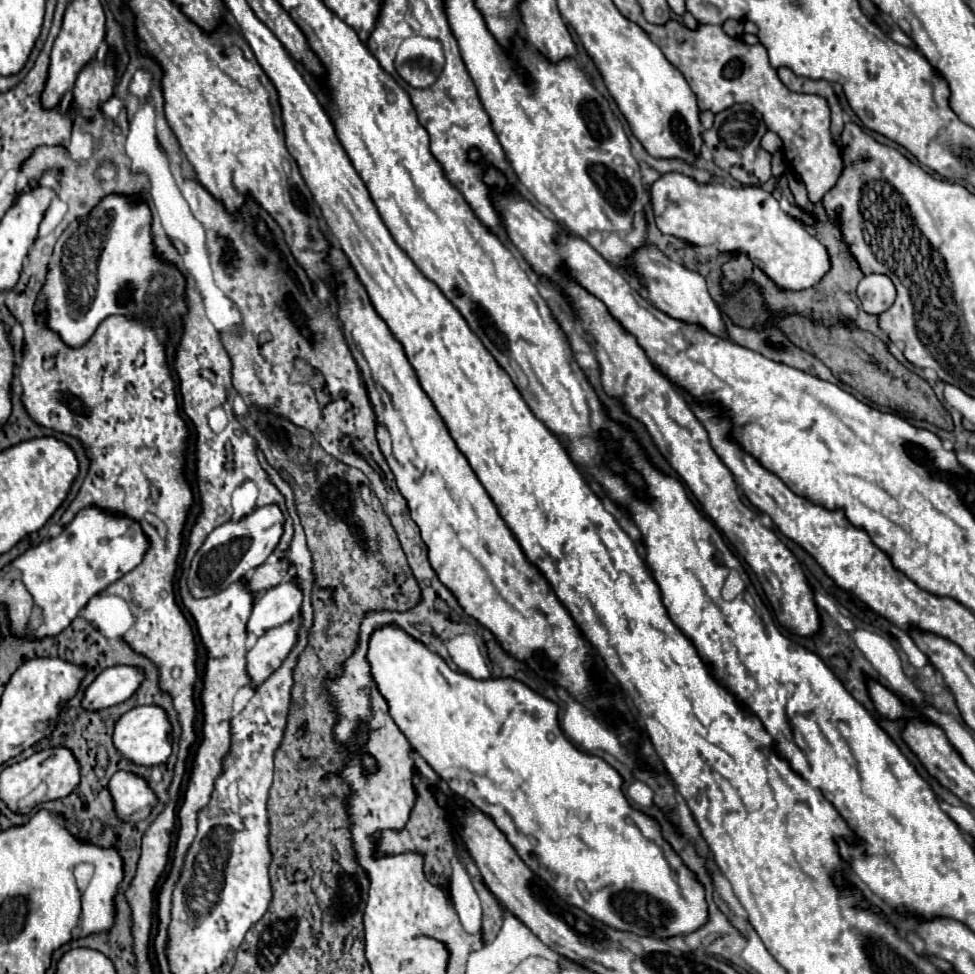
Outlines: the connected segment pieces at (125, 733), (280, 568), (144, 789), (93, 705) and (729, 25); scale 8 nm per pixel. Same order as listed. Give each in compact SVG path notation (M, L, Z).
M141 705L141 707L135 707L131 711L127 711L115 725L115 733L113 733L113 743L115 747L123 753L123 757L131 759L133 763L137 765L159 765L159 763L165 763L171 753L173 753L173 747L171 747L171 721L169 721L169 715L163 707L159 705Z
M279 559L275 563L265 563L265 565L259 565L251 579L249 579L249 587L253 593L261 593L265 589L271 589L275 585L279 585L289 573L291 569L291 563L287 559Z
M117 771L109 781L109 791L111 791L113 803L115 803L117 815L123 821L129 821L129 823L137 823L141 819L147 819L151 815L151 811L155 809L155 805L157 805L157 795L149 787L149 781L145 777L139 777L135 773L131 773L131 771Z
M131 665L109 667L87 687L83 707L89 711L99 711L123 703L137 691L137 685L141 685L143 679L143 669Z
M727 19L727 21L723 23L723 31L725 31L729 37L739 39L739 37L743 37L743 23L741 23L741 21L735 21L735 19Z

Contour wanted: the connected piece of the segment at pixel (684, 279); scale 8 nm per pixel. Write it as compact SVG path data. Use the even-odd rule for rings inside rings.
M645 245L643 249L639 249L635 253L635 271L641 273L641 277L643 277L643 285L647 289L647 299L659 311L667 313L673 319L685 321L689 325L697 325L697 327L701 327L701 329L705 329L717 337L729 339L721 311L717 309L717 303L711 299L707 285L705 285L705 279L699 273L671 261L657 247L649 247L649 245Z

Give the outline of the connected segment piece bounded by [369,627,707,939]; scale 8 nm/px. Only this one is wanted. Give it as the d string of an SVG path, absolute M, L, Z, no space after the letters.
M385 627L373 633L371 643L369 643L369 661L371 661L371 671L373 679L381 691L381 695L389 703L389 713L395 719L397 727L403 731L403 735L409 739L411 747L433 767L433 771L463 799L471 801L477 809L481 809L485 815L493 819L493 823L505 833L509 843L515 847L519 857L529 865L529 869L539 875L543 881L547 881L557 895L567 901L569 905L575 905L583 909L587 915L593 919L619 929L619 931L629 931L635 935L647 935L655 939L667 939L673 935L687 935L701 927L707 921L707 903L705 903L705 891L703 885L695 879L695 875L683 865L683 861L673 853L669 843L663 841L659 825L647 817L641 811L635 811L629 801L623 795L623 779L621 775L605 763L601 757L581 753L561 731L559 721L557 721L557 705L535 691L531 691L527 685L515 681L515 679L487 679L479 681L473 679L465 673L451 671L449 665L433 651L429 651L423 643L411 639L407 633L403 633L399 627Z

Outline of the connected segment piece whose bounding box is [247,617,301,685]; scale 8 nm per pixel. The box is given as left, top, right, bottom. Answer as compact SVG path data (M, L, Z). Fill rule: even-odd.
M295 617L277 629L267 629L257 639L255 647L247 653L247 671L253 685L261 685L275 669L281 667L281 661L285 661L293 645L297 645L299 627L301 617Z

